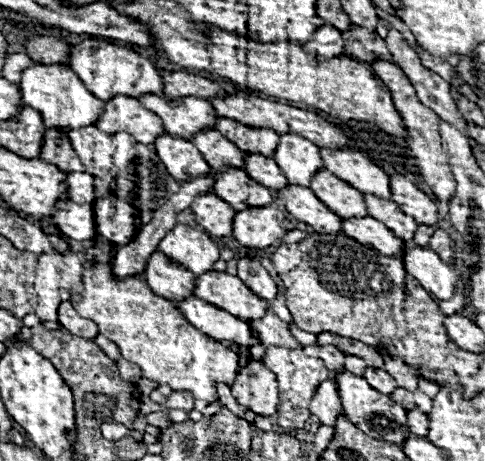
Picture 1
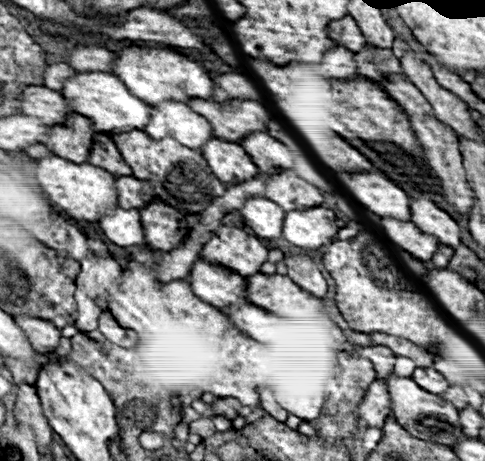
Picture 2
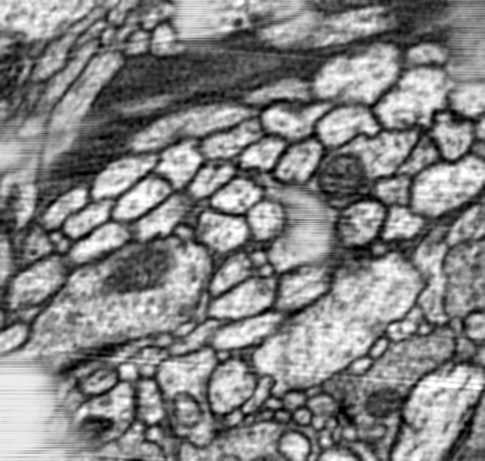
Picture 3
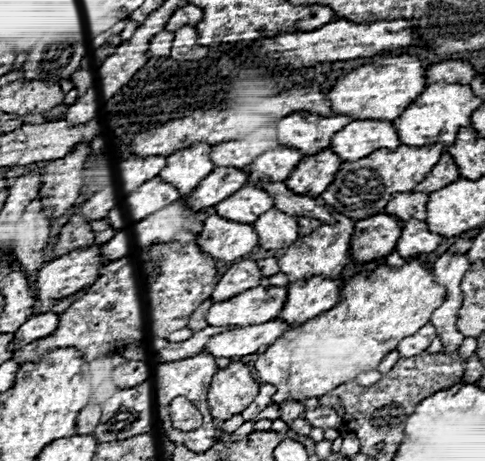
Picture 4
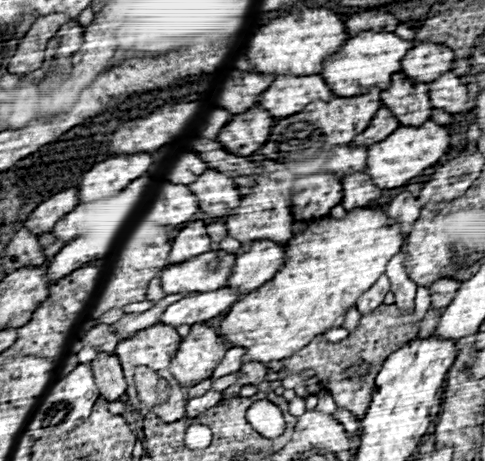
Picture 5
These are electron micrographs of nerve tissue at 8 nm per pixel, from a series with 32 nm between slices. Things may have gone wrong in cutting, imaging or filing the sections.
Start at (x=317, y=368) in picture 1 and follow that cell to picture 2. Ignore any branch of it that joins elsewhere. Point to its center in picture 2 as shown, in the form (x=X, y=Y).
(x=345, y=378)

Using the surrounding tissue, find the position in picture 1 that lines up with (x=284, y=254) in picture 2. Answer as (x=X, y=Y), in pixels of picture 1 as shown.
(x=234, y=254)

